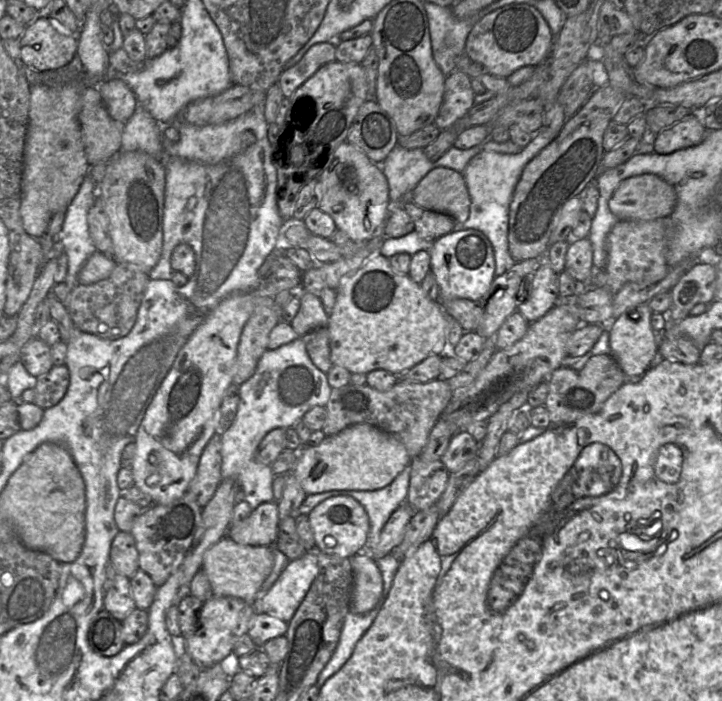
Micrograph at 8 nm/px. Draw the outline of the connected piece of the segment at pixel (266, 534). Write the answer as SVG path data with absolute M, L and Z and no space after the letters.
M265 502L246 519L230 524L226 536L238 544L269 547L277 539L278 524L278 502Z

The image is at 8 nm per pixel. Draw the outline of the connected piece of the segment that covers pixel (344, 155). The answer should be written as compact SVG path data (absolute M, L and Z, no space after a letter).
M347 141L337 146L317 176L317 199L317 207L333 219L337 229L357 243L372 239L391 211L388 182L381 163L373 163Z

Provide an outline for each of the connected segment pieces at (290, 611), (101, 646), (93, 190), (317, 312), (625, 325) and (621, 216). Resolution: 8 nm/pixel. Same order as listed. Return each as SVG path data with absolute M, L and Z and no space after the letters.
M318 550L288 561L279 578L253 603L257 613L289 622L318 574Z
M102 609L89 626L88 642L95 653L105 657L115 656L126 646L121 622Z
M88 175L85 176L80 188L65 212L64 222L59 232L59 241L63 252L67 255L68 270L64 283L72 290L78 284L78 273L88 260L97 251L89 232L88 214L97 195L97 185Z
M299 292L300 308L290 323L302 337L304 334L326 326L329 315L326 314L319 297L309 292Z
M647 303L639 304L610 322L610 355L616 360L627 379L640 379L642 375L658 360L659 337L651 326L653 311Z
M654 174L623 180L609 200L610 211L618 220L652 221L668 217L677 203L675 189Z

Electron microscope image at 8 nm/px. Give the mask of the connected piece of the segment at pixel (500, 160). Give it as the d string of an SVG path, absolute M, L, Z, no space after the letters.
M560 131L555 133L538 134L517 154L502 154L482 150L474 156L463 171L468 193L470 196L470 212L463 224L457 224L454 230L475 229L482 232L491 242L495 258L495 276L500 276L510 270L516 263L508 248L509 205L515 187L525 166L549 143Z

